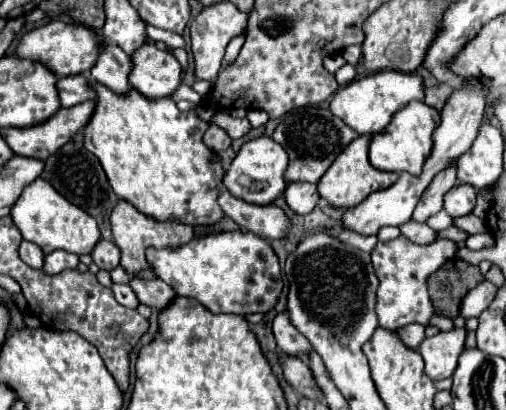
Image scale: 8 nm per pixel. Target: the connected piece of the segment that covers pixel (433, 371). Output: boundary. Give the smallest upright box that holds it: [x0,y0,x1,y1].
[417,328,465,380]

